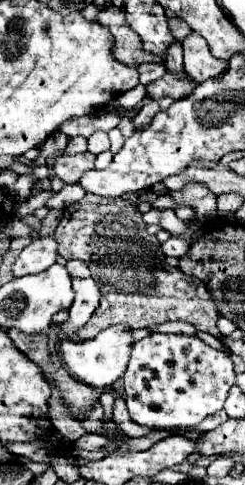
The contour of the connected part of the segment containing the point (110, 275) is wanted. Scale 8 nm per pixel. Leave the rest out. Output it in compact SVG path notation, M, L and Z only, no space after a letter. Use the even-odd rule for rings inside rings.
M86 193L82 201L76 201L64 209L62 221L56 227L54 239L60 245L58 255L62 255L64 259L78 257L78 259L86 261L92 271L92 279L100 287L100 295L102 295L100 305L94 311L94 315L90 317L90 321L78 331L80 339L92 339L102 329L108 329L110 325L116 325L116 323L124 323L124 325L130 325L132 329L140 329L140 327L154 327L154 325L168 323L168 321L186 321L186 323L192 323L198 331L206 331L214 337L220 337L220 331L216 327L218 309L216 309L214 299L210 297L206 285L198 277L182 273L180 269L170 267L166 263L166 257L162 255L162 251L158 247L160 245L158 239L154 235L148 235L142 213L138 211L138 207L134 203L130 203L126 199L104 199L94 193ZM122 239L128 241L128 253L118 253L118 251L110 253L108 245L98 247L98 243L122 243Z

